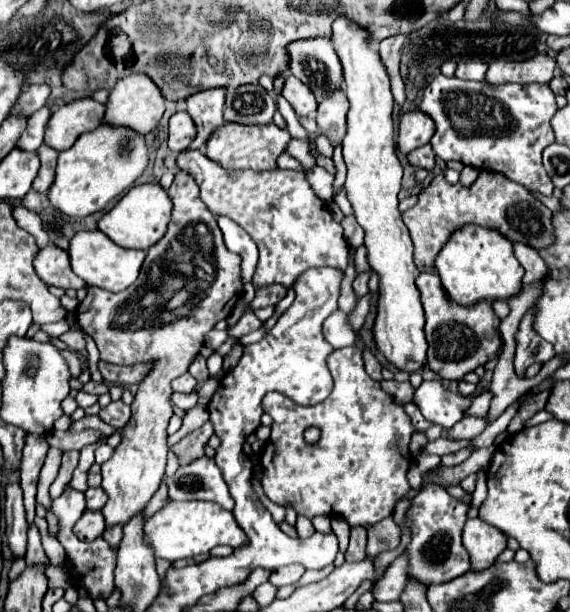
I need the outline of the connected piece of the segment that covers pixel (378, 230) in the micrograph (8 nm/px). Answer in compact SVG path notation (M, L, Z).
M337 17L333 21L333 49L343 65L343 83L345 93L349 99L349 113L347 113L347 135L343 139L343 157L347 163L347 199L353 205L357 223L365 229L365 245L367 245L367 259L373 271L381 275L379 285L379 305L377 305L377 319L373 327L373 335L377 341L379 351L387 357L387 361L399 369L399 375L407 379L407 375L419 371L425 365L425 331L423 331L423 307L419 301L419 289L415 285L415 279L419 275L415 263L413 263L413 241L409 237L409 231L405 229L405 223L401 221L401 213L397 209L397 193L401 189L401 177L403 167L397 159L395 149L395 129L393 129L393 95L389 87L389 77L385 71L385 65L381 63L381 55L375 47L369 45L369 33L347 17Z

